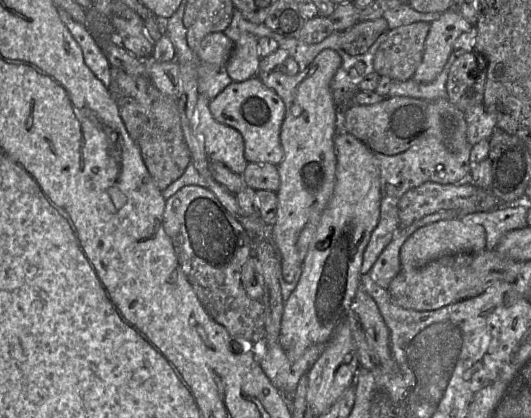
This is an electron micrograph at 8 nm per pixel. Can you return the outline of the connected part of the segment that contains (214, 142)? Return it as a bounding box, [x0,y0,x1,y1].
[196,96,248,175]

